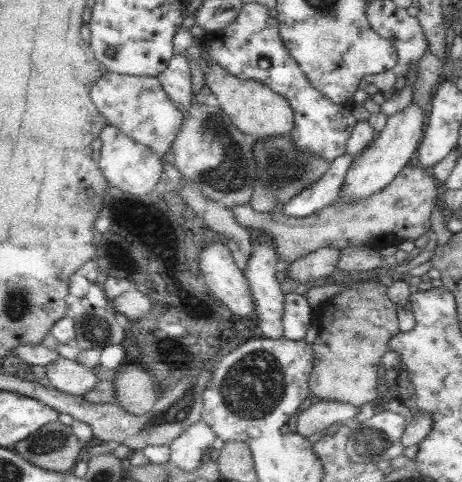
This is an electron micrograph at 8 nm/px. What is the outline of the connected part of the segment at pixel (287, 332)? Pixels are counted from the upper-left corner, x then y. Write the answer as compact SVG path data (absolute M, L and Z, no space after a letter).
M297 293L285 295L285 311L283 313L284 339L291 341L304 340L313 323L315 311L310 307L307 297Z

